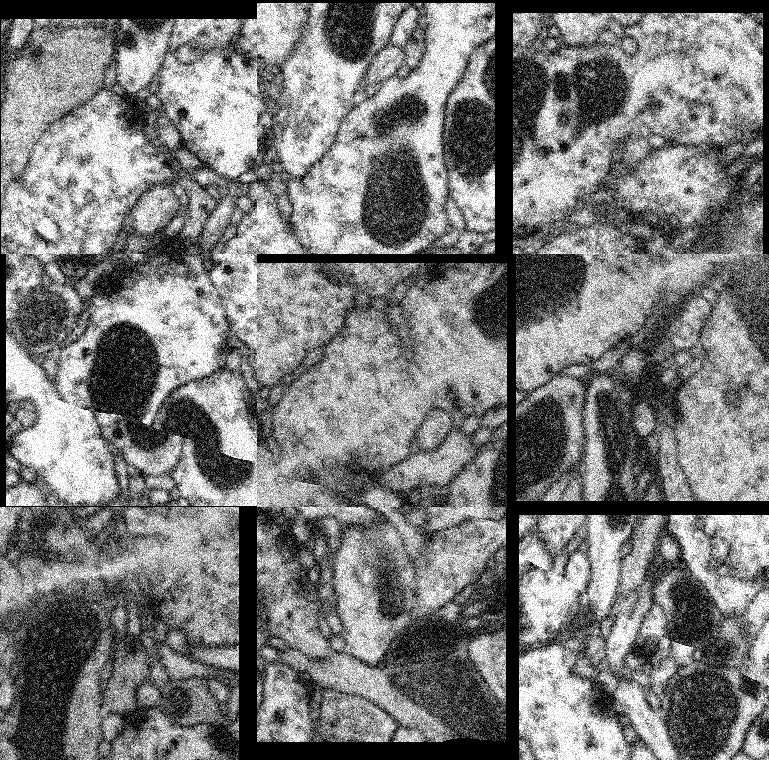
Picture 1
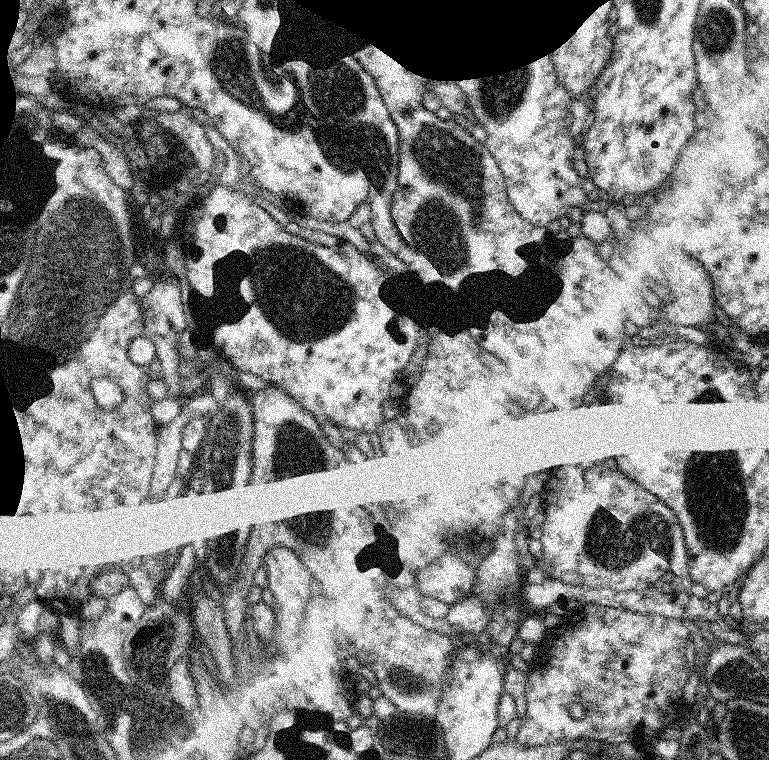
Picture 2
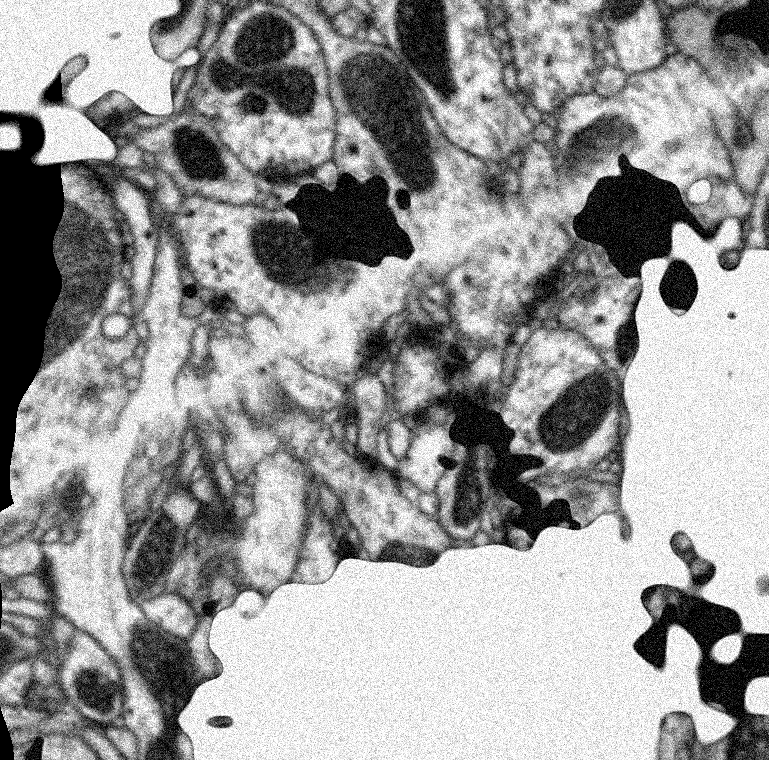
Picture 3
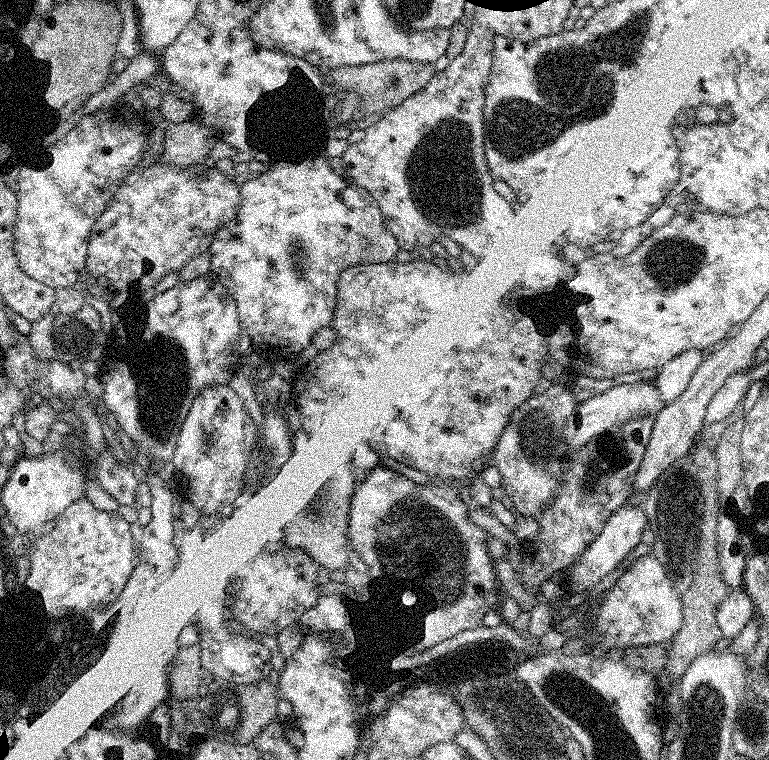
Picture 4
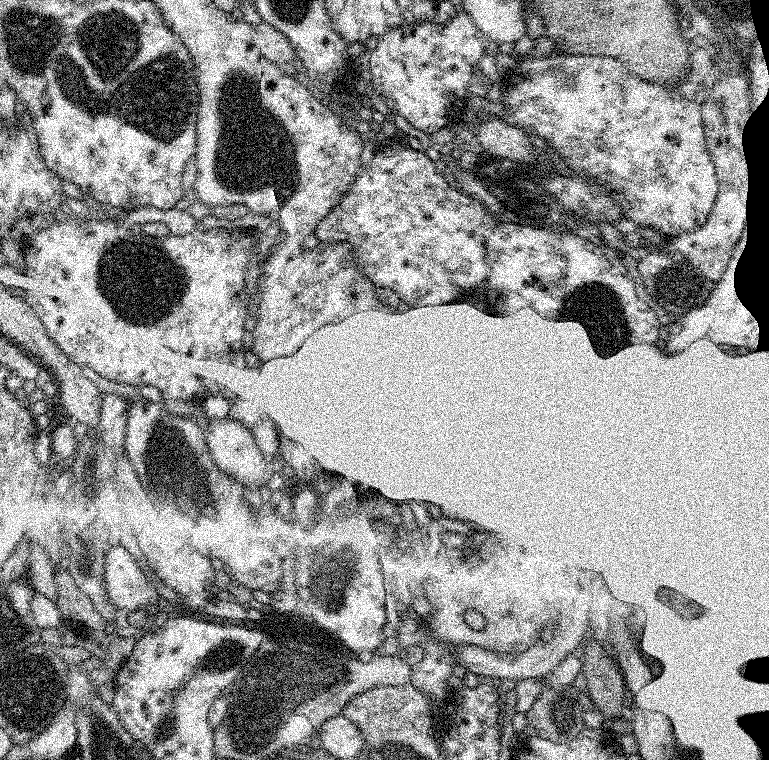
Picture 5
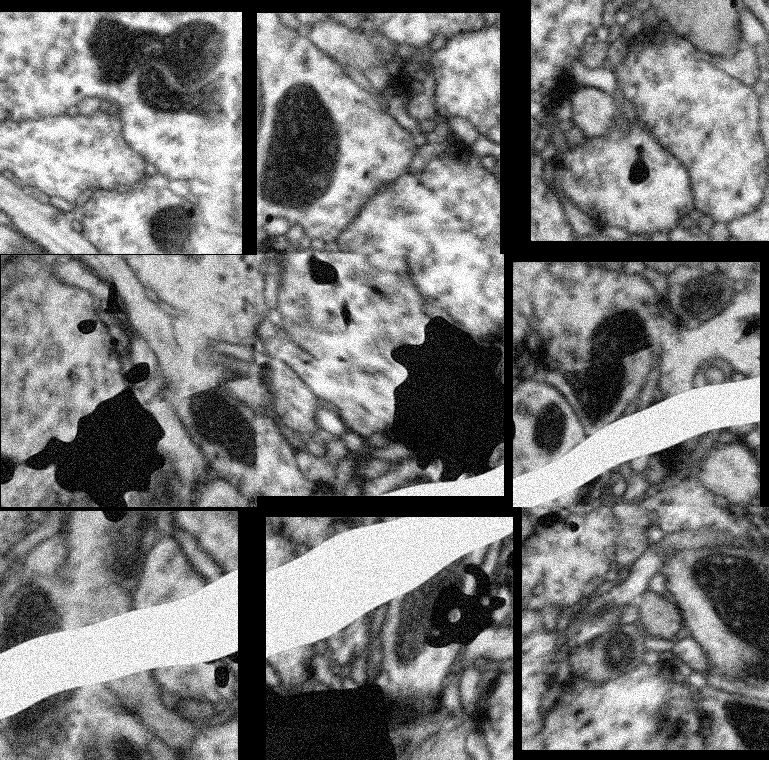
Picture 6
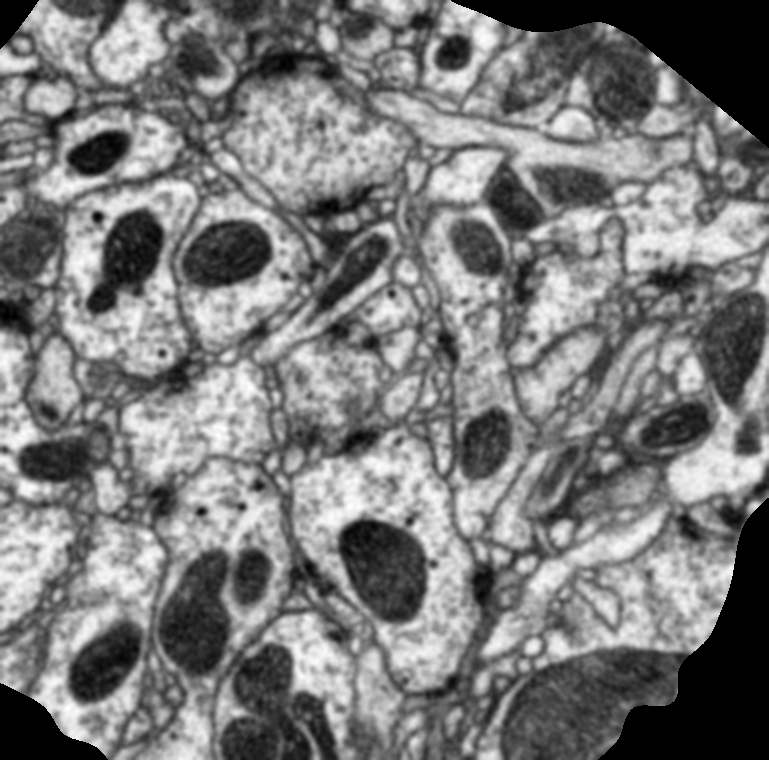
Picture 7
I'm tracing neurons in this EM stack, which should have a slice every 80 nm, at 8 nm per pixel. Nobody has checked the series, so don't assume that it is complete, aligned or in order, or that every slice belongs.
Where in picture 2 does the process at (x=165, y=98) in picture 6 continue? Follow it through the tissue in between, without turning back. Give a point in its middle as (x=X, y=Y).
(x=294, y=105)

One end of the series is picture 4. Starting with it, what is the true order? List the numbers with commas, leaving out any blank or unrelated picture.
4, 6, 5, 1, 2, 7, 3

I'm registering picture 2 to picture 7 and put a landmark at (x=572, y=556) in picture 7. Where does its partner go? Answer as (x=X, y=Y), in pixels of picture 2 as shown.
(x=167, y=417)

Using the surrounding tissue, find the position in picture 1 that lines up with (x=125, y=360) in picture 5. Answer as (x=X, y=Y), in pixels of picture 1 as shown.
(x=585, y=340)

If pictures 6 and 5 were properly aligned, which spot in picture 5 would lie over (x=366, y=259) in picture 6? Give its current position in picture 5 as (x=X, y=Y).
(x=337, y=262)

